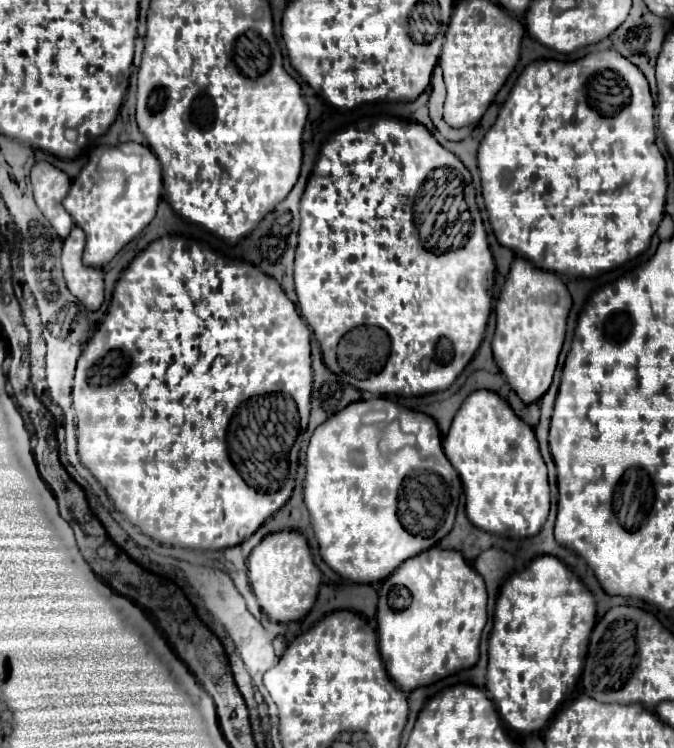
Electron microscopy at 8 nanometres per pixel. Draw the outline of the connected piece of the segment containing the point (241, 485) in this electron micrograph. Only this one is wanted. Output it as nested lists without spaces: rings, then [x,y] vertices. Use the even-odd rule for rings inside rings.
[[[163,236],[151,242],[125,268],[125,272],[115,284],[113,300],[109,304],[105,320],[101,322],[101,326],[97,328],[97,332],[93,334],[93,338],[89,340],[87,348],[83,350],[77,362],[77,372],[73,382],[73,408],[77,414],[77,440],[79,440],[81,464],[87,466],[89,472],[101,482],[115,510],[121,512],[143,534],[151,538],[155,536],[153,540],[169,546],[191,548],[191,550],[221,550],[221,548],[237,546],[245,538],[249,538],[271,514],[275,514],[289,500],[293,492],[293,478],[289,476],[291,474],[295,476],[297,458],[291,452],[295,448],[297,436],[301,434],[301,428],[305,428],[309,420],[309,410],[311,410],[309,402],[311,402],[313,383],[311,362],[309,326],[297,314],[297,308],[285,296],[285,292],[281,290],[275,278],[269,278],[267,274],[257,270],[257,266],[247,262],[237,262],[237,260],[223,262],[221,256],[217,256],[209,248],[203,248],[197,242],[183,240],[179,236]]]

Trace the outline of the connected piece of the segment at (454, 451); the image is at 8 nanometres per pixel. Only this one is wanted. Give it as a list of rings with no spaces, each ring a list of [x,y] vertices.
[[[475,390],[461,404],[443,450],[459,472],[465,490],[467,518],[481,530],[511,538],[535,536],[549,514],[547,466],[533,428],[515,416],[511,406],[491,390]]]

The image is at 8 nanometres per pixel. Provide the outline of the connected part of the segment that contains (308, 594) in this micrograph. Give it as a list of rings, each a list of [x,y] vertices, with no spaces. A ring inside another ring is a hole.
[[[283,530],[283,532],[273,532],[265,536],[259,542],[259,546],[255,546],[253,552],[249,554],[247,568],[249,568],[251,588],[263,612],[271,620],[275,622],[301,620],[315,604],[319,584],[321,584],[321,572],[313,564],[309,544],[303,534],[295,530]]]

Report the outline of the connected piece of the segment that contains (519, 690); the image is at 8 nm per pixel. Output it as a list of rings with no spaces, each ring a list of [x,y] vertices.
[[[555,556],[535,558],[523,572],[513,574],[503,586],[495,606],[495,626],[489,638],[487,692],[505,724],[521,732],[537,732],[563,702],[569,684],[575,684],[583,670],[587,644],[595,626],[595,598],[587,586]]]

